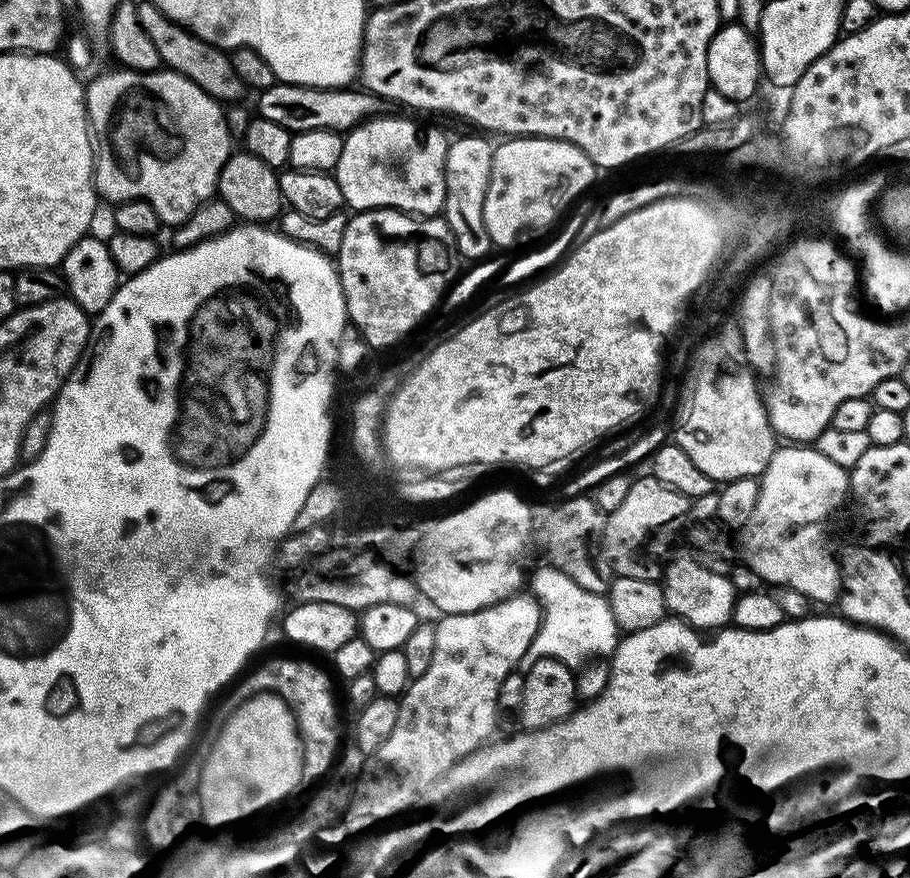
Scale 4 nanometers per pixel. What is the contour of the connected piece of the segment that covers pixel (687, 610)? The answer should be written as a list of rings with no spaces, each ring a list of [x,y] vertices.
[[[695,551],[677,555],[673,559],[676,561],[662,575],[664,601],[673,617],[683,620],[693,629],[719,630],[732,620],[738,589],[732,585],[730,577],[723,576],[716,568],[711,568],[700,555],[699,551]]]

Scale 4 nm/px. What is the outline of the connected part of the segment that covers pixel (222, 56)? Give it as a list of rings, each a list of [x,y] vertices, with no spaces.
[[[150,2],[137,3],[138,22],[142,22],[142,30],[150,34],[150,42],[154,42],[161,61],[171,71],[182,74],[190,82],[194,82],[205,92],[221,102],[236,100],[246,92],[244,83],[234,74],[232,57],[225,49],[217,48],[214,44],[207,44],[201,36],[195,36],[193,32],[176,23],[167,16],[158,6]]]

